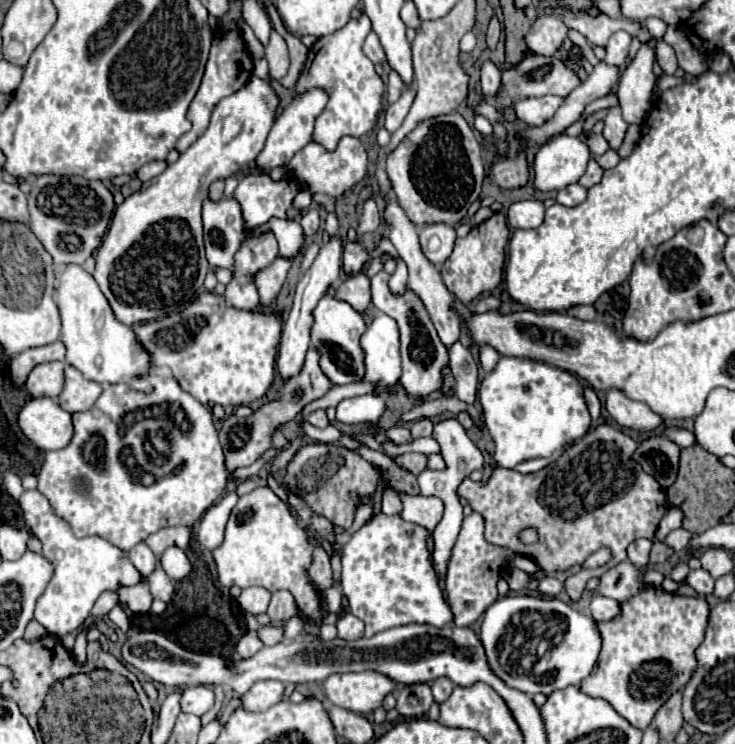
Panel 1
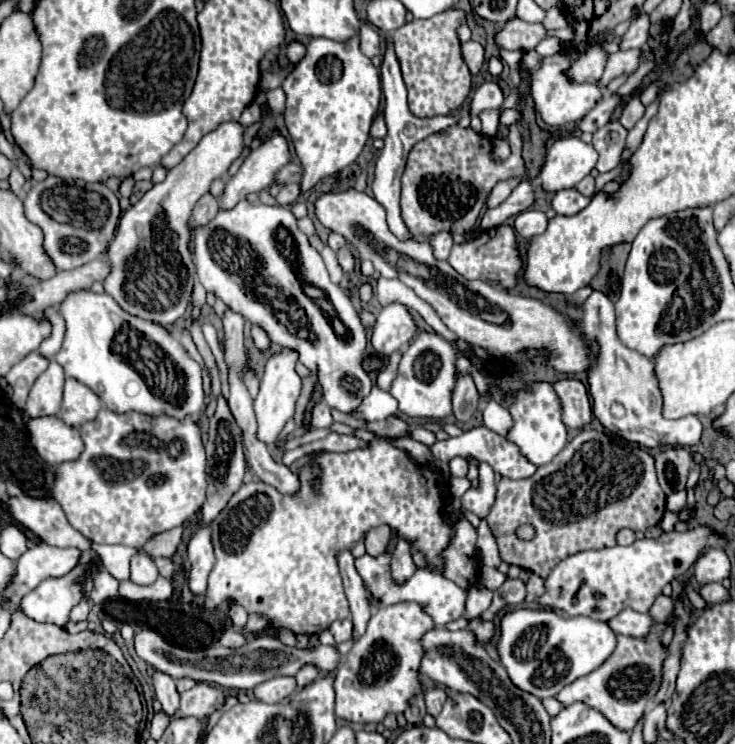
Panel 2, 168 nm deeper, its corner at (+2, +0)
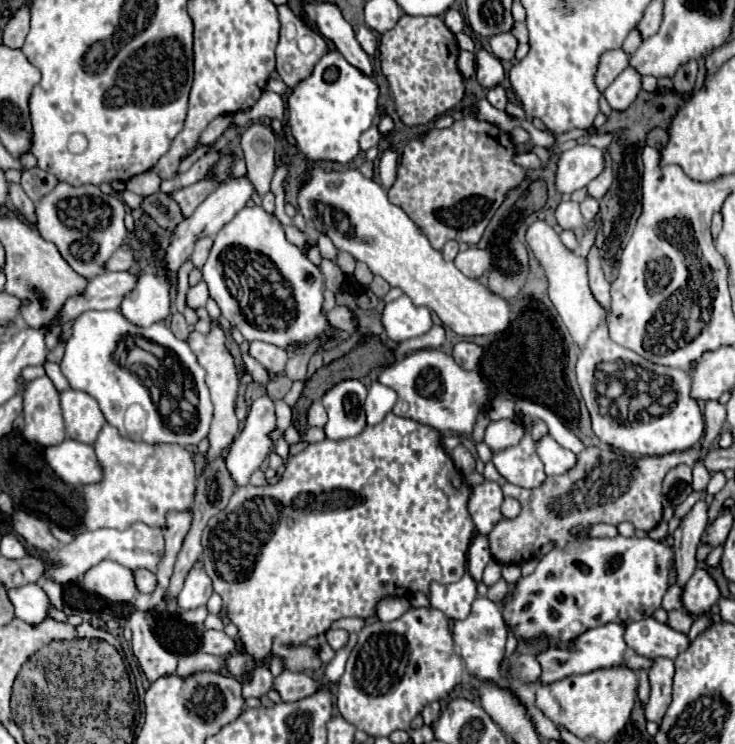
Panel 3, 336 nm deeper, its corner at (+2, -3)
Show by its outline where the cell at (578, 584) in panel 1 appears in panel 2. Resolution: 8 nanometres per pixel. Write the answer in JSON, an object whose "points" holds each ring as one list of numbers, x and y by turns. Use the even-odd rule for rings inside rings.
{"points":[[584,428,532,478,500,478,488,524,504,562,546,578,556,562,580,550,616,546,616,534,622,528,646,532,662,520,664,510,666,496,656,480,654,458,624,438,618,438,616,446,616,438,606,432],[526,522,534,526,536,536,532,542,518,542,514,530]]}

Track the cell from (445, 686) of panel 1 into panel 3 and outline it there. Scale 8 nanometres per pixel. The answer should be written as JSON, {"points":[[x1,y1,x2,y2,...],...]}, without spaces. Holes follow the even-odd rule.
{"points":[[438,701,426,705,424,711,422,711,422,717,424,717,424,723,426,725,432,725,438,719,438,715,440,715,440,703]]}

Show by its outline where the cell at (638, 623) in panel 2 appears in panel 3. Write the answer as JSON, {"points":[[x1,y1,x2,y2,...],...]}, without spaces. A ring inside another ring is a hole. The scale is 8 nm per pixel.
{"points":[[646,617,626,625,626,643,638,655,648,659,676,659,684,649,688,649,690,639,684,633,672,631,666,623,658,623,656,619]]}

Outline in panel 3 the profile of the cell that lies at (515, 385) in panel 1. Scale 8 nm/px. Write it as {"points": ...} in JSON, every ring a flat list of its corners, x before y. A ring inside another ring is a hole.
{"points":[[550,435,540,439,540,443,536,443,536,453,546,467,546,475,568,473,568,469,576,465,576,453,560,447]]}

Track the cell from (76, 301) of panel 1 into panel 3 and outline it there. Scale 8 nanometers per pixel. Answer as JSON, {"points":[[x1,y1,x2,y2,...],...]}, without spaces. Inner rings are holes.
{"points":[[86,311,74,321,72,337,66,341,66,353,64,353,60,367,72,389,84,391,100,403,100,409,102,409,106,421,112,427,116,427,122,437,128,437,134,441,144,441,150,445,172,443,172,445,188,447,188,445,198,445,202,439,206,439,206,435,210,431,212,401,210,401,208,385,204,381,206,373,198,365,198,361,196,361,194,353,190,351,190,347,186,345,186,341,180,341,174,337,168,323,154,323,148,329,142,329,142,327,136,327,130,321,126,321,120,311],[124,333,136,333,138,337,148,337,148,341,156,341,158,345,172,349,176,353,178,361,192,373,196,393,198,393,198,429,194,433,180,433,180,435,172,433,160,421,160,413,156,413,156,405,154,405,152,397,148,397,148,389,144,389,144,385,140,385,140,379,132,377,132,373,128,373,128,369,124,369,124,367,116,365,116,361,112,361,112,353,116,351,116,345,120,343,120,337,124,337]]}

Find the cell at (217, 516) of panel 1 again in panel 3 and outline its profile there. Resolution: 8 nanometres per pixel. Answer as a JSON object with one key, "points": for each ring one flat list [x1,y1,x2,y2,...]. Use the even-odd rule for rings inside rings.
{"points":[[198,561,198,563,194,563,192,571,188,573,188,577,184,581,184,587,182,587,180,595,178,595,178,605,184,611,198,609,198,607,206,605,210,595,212,595,212,581,206,575,202,563]]}

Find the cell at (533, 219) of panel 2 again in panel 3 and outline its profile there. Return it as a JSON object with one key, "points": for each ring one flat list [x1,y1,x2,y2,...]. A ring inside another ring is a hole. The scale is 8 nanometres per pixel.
{"points":[[536,221,528,233,526,233,526,241,530,245,530,249,534,251,538,263,542,265,546,277,548,277,548,293,550,299,554,303,555,309,558,309,560,321,564,321,564,335,562,337,574,337,576,345,580,349,584,349,588,335,606,323,606,309,592,297,590,285,588,285,588,269,586,269,586,261,582,255,578,255,576,251,570,251,562,241,560,235,544,221]]}

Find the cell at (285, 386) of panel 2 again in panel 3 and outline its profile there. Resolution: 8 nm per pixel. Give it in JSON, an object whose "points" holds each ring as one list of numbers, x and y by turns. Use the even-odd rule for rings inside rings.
{"points":[[262,395,250,405,246,425,242,433,234,439,228,455,226,455,226,469,236,487,246,485,250,475,264,463,272,449,270,431,276,427,274,403,270,397]]}

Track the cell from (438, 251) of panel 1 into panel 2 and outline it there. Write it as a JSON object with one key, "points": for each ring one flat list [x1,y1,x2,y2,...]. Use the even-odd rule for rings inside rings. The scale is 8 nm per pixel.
{"points":[[440,232,440,234,432,234,432,238,424,238,424,236,420,236,418,240,422,240,422,242,428,242,430,246,432,246,432,250,434,250,434,256,438,258,438,260,446,260,448,258,448,254,450,254,450,250,452,250,452,234,450,232]]}

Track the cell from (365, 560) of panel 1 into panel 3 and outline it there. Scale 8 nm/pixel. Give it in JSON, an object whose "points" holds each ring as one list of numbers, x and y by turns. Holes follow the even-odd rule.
{"points":[[466,573,460,581,450,585,432,583,430,605,440,609,448,619,464,619,470,613,472,601,478,597,478,583]]}

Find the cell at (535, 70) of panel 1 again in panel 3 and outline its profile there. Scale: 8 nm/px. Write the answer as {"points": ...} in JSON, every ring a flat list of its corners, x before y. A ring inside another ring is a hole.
{"points":[[622,49,606,51,600,59,598,73,596,73,596,85,600,91,604,91,626,67,628,67,628,55]]}

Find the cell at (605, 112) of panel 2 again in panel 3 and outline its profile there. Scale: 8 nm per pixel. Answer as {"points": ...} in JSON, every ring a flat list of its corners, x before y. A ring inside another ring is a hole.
{"points":[[626,67,604,91,604,97,608,105,616,111,628,109,628,105,636,99,638,91,642,89,642,75,636,73,636,69]]}

